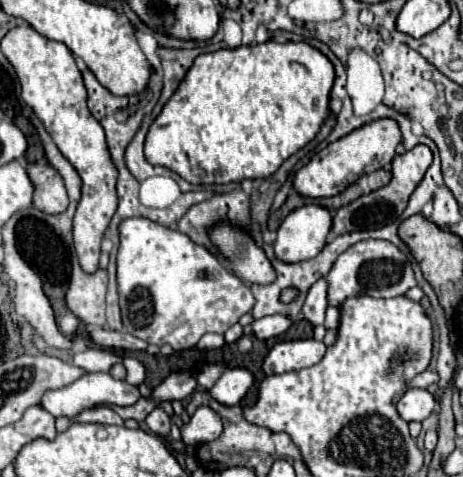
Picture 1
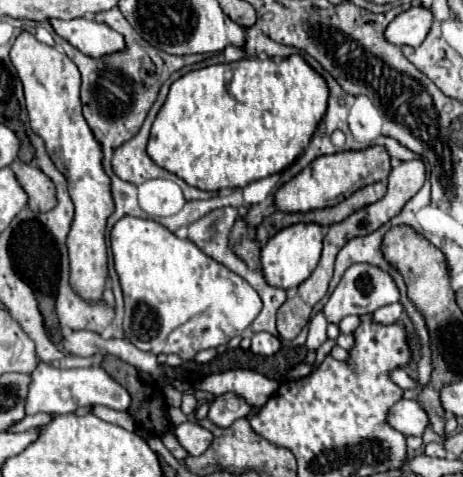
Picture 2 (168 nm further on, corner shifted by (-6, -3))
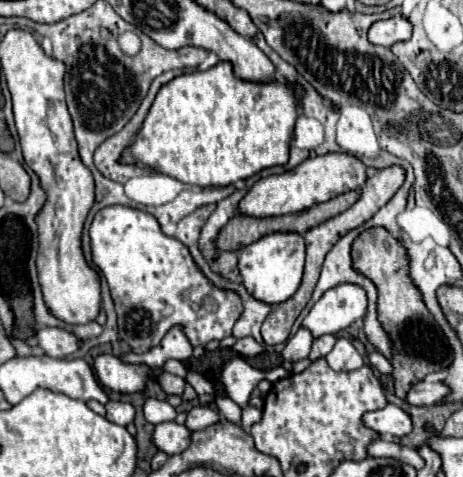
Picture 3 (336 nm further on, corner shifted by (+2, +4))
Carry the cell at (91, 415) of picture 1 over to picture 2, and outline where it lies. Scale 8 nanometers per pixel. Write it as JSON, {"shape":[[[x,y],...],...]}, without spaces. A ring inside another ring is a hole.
{"shape":[[[98,405],[98,407],[94,407],[92,413],[98,415],[100,419],[108,421],[108,423],[114,423],[114,425],[124,427],[126,431],[134,431],[134,427],[136,427],[136,425],[134,425],[134,419],[132,419],[126,411],[114,411],[114,409],[108,409],[108,407]]]}

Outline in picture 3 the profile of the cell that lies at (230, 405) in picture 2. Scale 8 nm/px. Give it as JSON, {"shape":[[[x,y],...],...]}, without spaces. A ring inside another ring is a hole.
{"shape":[[[200,404],[200,406],[194,406],[190,412],[188,412],[188,418],[186,418],[186,426],[194,432],[194,430],[200,430],[200,428],[206,428],[206,426],[212,426],[220,420],[220,412],[216,408],[212,408],[210,404]]]}

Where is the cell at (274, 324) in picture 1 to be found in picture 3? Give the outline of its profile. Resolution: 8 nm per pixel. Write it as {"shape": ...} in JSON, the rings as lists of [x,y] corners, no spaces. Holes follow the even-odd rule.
{"shape":[[[246,336],[246,338],[240,338],[234,346],[232,346],[234,352],[238,352],[240,356],[256,356],[262,352],[262,346],[252,338],[252,336]]]}

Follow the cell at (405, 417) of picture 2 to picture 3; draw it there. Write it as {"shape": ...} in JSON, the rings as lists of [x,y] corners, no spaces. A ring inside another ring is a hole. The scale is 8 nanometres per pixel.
{"shape":[[[388,402],[382,410],[374,410],[364,414],[364,424],[378,432],[380,436],[406,436],[412,432],[412,420],[404,408]]]}

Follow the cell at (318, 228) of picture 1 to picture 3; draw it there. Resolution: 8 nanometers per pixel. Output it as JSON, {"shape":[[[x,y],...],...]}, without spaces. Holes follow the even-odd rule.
{"shape":[[[272,232],[242,248],[238,268],[244,280],[244,286],[256,300],[264,300],[268,304],[280,304],[288,300],[302,280],[306,258],[306,244],[302,234],[298,232]]]}

